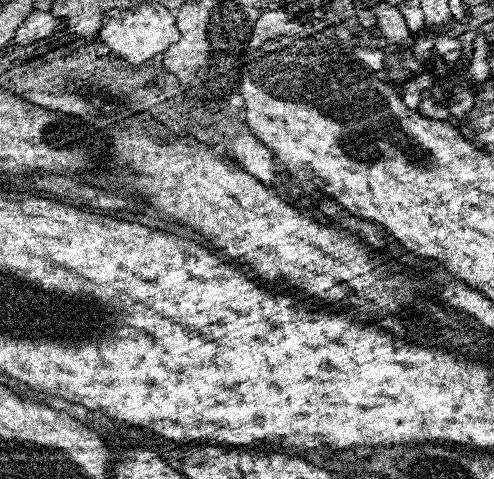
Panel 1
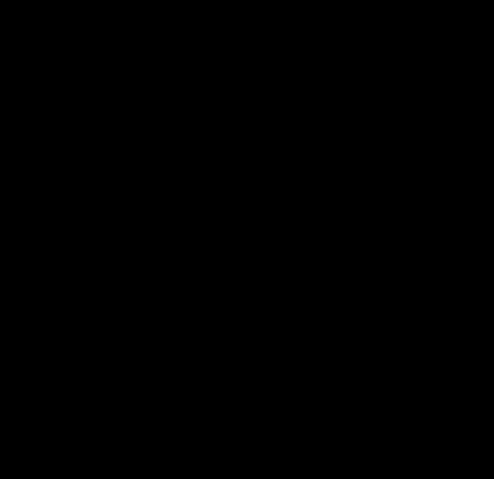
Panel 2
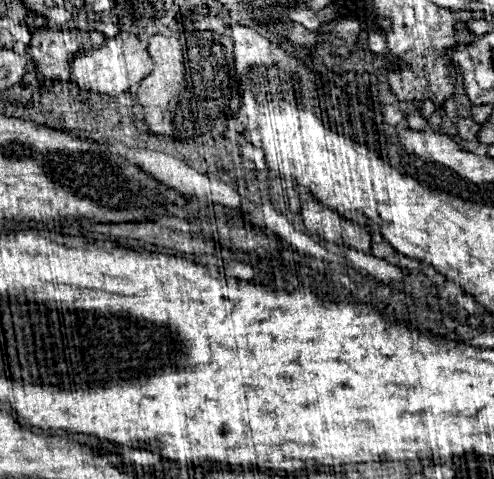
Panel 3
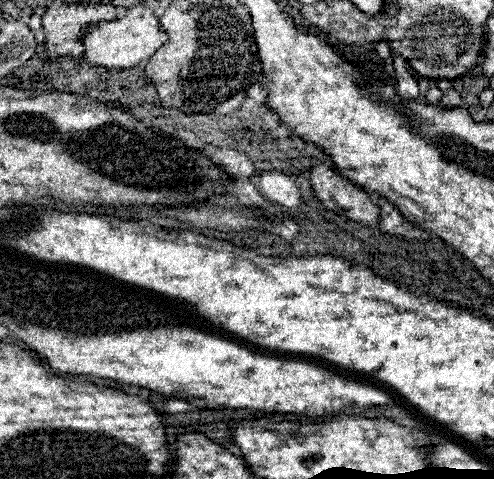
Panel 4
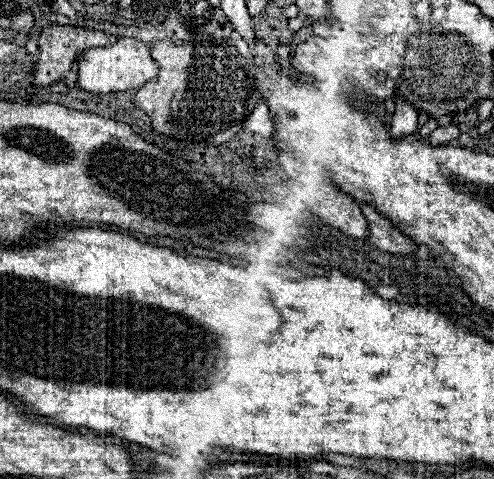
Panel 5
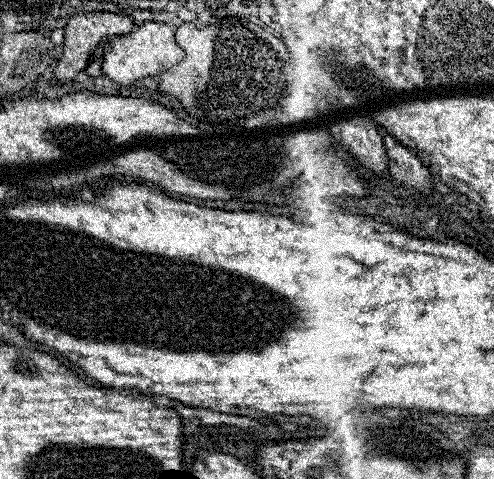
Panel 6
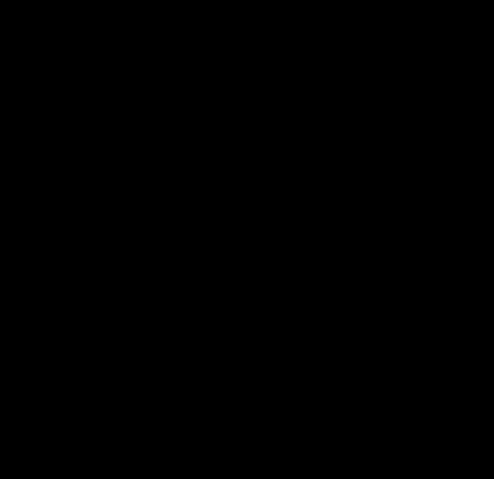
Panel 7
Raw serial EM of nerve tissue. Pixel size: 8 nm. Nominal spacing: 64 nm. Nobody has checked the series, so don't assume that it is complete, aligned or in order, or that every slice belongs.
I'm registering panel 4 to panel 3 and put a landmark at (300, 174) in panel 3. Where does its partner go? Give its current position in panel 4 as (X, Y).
(314, 144)

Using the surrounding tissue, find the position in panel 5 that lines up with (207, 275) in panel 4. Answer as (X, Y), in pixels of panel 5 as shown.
(195, 294)

